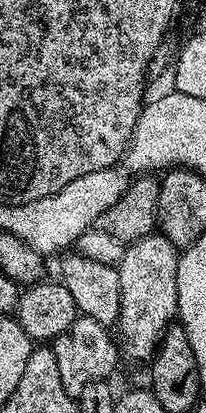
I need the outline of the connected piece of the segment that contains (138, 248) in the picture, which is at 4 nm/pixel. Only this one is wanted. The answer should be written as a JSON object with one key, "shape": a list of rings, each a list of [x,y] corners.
{"shape":[[[154,232],[138,242],[126,245],[123,260],[116,266],[119,272],[121,307],[115,323],[119,335],[119,350],[133,362],[148,363],[157,352],[157,343],[165,335],[168,326],[177,318],[177,259],[179,247],[171,244],[167,236]]]}

